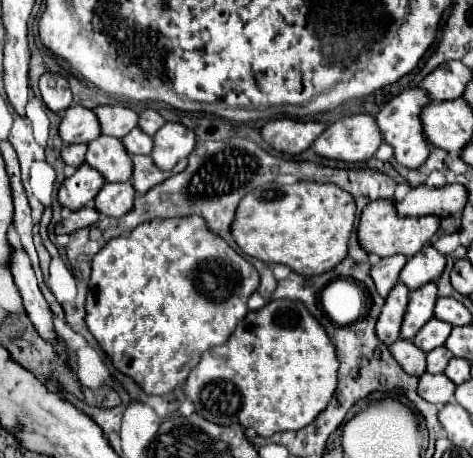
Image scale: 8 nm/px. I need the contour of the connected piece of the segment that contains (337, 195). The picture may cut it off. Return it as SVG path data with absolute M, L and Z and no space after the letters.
M269 182L257 186L237 206L231 222L231 236L251 258L265 264L285 264L305 278L333 270L347 254L347 240L353 230L355 202L349 192L329 182Z

